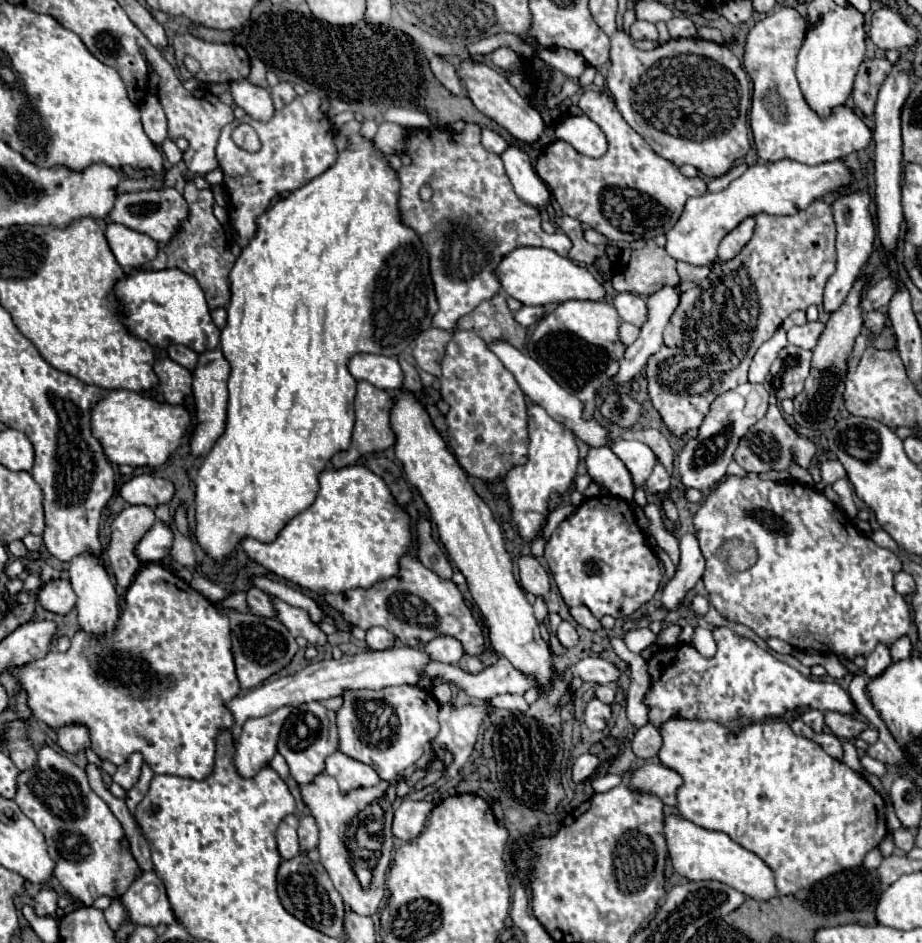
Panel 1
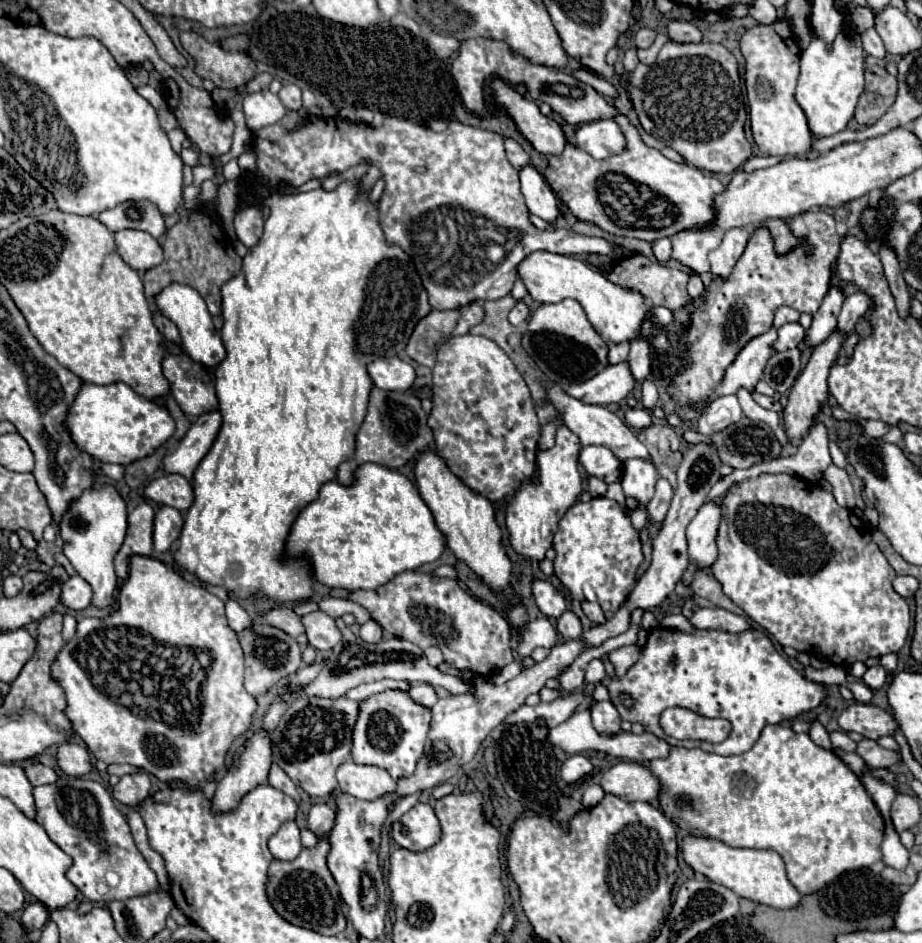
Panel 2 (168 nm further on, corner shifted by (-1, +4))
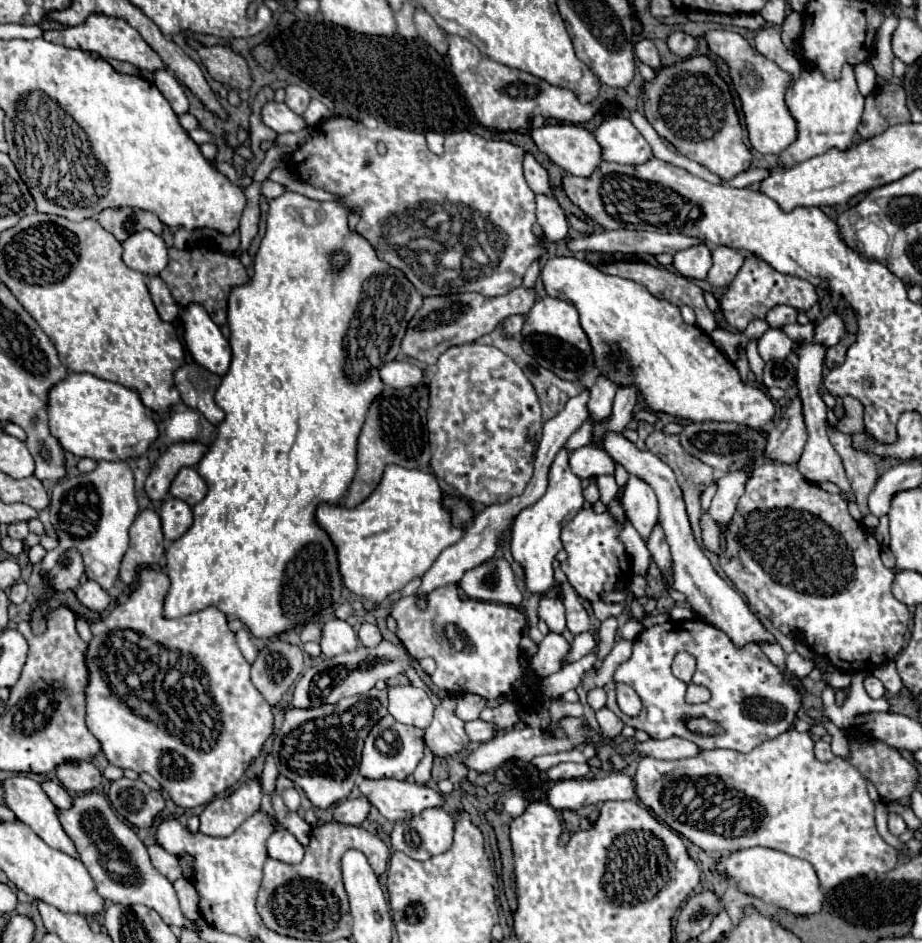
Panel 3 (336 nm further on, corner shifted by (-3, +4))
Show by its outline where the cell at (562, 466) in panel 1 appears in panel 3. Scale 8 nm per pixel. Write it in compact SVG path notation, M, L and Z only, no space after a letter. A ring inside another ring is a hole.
M563 447L557 453L557 457L555 457L555 461L551 465L547 493L537 503L523 509L517 515L517 519L513 521L513 527L511 527L511 555L525 569L527 591L531 591L535 595L541 595L549 587L555 585L553 557L563 549L561 539L559 539L561 527L579 513L583 503L585 503L585 499L583 499L581 479L571 471L571 467L569 467L569 449Z

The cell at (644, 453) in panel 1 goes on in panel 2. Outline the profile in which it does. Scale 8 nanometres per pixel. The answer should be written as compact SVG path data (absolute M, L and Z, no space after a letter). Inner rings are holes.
M627 459L621 477L625 497L633 497L639 505L647 505L653 499L657 477L659 475L651 463L643 459Z

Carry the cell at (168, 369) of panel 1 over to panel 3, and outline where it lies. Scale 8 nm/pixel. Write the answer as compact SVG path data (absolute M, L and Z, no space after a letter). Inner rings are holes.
M185 363L175 371L173 381L187 407L199 411L211 425L219 425L223 421L225 413L215 403L215 391L221 383L219 375L197 363Z

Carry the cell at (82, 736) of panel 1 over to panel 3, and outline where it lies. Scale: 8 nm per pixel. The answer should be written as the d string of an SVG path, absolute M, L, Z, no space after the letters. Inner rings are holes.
M67 761L57 765L57 777L63 783L63 787L83 793L91 791L101 783L101 771L91 761Z

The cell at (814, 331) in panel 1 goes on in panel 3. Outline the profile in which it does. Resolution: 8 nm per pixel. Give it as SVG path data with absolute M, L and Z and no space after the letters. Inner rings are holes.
M769 329L759 341L759 355L763 361L787 359L793 353L793 341L781 329Z

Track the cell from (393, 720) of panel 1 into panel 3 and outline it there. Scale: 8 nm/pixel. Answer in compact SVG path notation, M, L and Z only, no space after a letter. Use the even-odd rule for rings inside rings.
M385 715L383 719L379 719L363 745L363 757L361 757L361 765L359 765L359 773L363 777L369 779L381 779L381 777L393 777L393 779L407 779L413 775L417 763L423 759L423 747L425 747L425 739L423 739L423 729L413 727L413 725L403 725L399 723L393 715Z

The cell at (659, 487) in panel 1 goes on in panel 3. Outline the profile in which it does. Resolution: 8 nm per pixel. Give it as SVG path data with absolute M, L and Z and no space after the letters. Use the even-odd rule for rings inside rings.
M657 523L657 525L653 527L653 533L651 533L649 541L647 541L647 547L649 547L653 559L657 561L659 569L661 569L663 573L667 573L667 571L671 569L671 553L669 553L669 545L667 545L667 541L665 541L665 533L663 533L663 529L661 529L661 523Z

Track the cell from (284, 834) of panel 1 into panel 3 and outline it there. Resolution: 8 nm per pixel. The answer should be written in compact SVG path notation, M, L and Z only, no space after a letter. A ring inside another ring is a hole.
M279 829L267 839L267 851L269 851L269 857L277 861L301 863L305 849L287 829Z

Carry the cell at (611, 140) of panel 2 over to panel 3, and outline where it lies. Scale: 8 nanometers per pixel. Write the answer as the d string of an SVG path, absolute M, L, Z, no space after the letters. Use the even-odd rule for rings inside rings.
M611 117L603 121L593 131L593 135L601 145L603 161L637 165L653 157L649 143L635 129L635 125L625 117Z

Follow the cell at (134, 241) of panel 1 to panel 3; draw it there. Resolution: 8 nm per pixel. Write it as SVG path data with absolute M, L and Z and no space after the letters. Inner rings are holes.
M139 231L123 241L123 261L135 271L155 277L167 267L167 247L159 235Z

